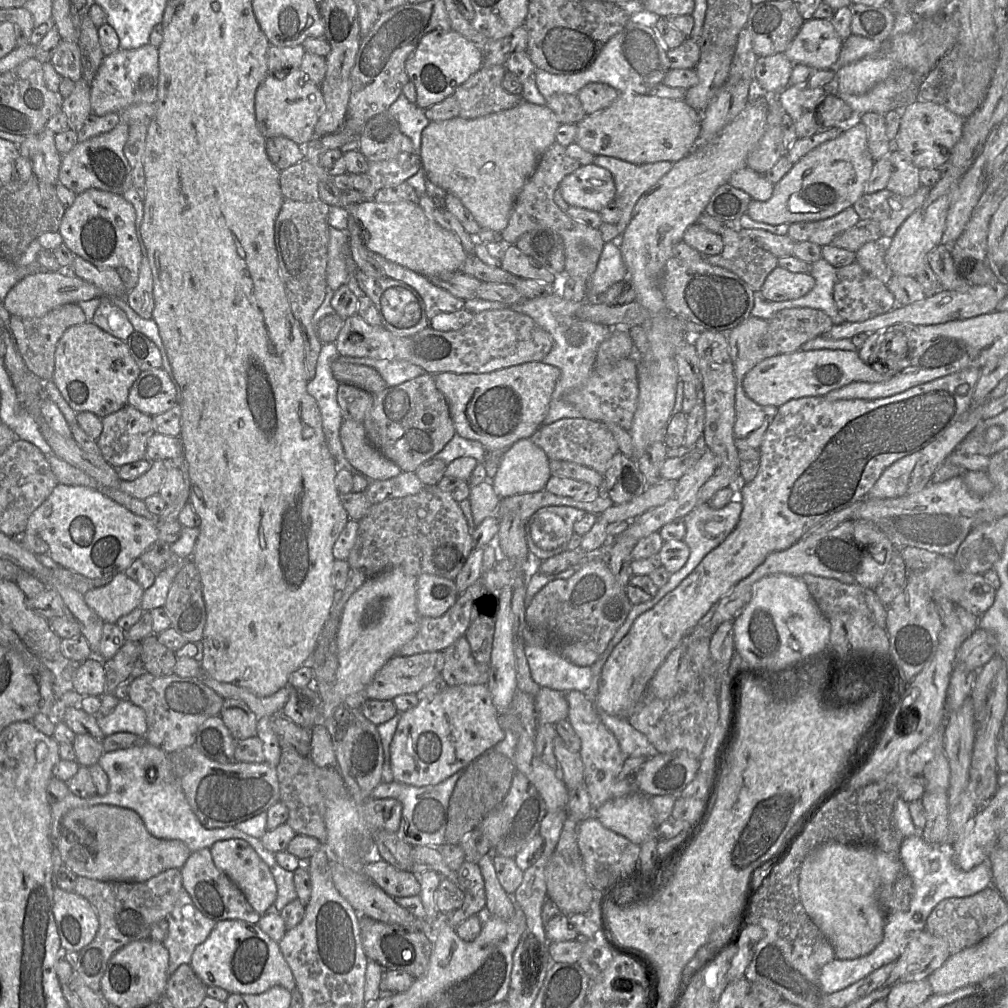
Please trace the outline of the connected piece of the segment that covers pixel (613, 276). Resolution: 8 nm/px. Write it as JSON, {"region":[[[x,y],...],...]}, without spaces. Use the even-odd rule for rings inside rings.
{"region":[[[617,241],[604,244],[598,264],[588,280],[591,299],[598,299],[611,285],[627,278]]]}

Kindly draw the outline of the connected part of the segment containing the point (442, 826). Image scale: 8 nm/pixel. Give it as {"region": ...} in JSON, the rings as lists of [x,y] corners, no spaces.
{"region":[[[467,766],[436,785],[418,787],[394,780],[391,782],[381,781],[371,792],[371,797],[374,799],[394,798],[401,802],[402,818],[399,829],[396,831],[401,840],[412,847],[440,847],[445,843],[450,794],[458,783],[457,781],[460,781],[462,775],[466,773],[466,768]]]}

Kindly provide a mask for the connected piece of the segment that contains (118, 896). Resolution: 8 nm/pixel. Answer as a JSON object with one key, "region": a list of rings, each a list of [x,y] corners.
{"region":[[[172,868],[144,882],[100,881],[78,876],[74,892],[86,898],[94,907],[99,928],[91,943],[78,952],[77,973],[95,992],[111,956],[125,945],[150,937],[152,927],[172,911],[182,889],[181,870]]]}

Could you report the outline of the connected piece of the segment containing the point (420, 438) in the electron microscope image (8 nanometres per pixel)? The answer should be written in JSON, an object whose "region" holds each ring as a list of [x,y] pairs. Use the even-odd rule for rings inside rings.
{"region":[[[429,373],[373,394],[373,404],[363,425],[373,446],[402,472],[415,472],[456,434],[448,402],[438,389],[434,375]]]}

